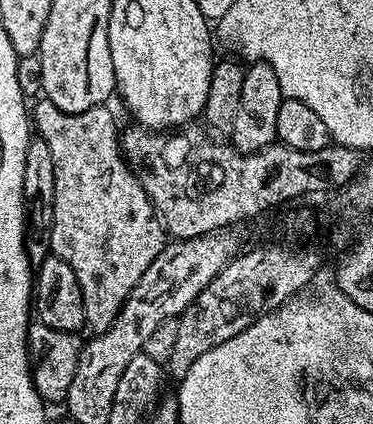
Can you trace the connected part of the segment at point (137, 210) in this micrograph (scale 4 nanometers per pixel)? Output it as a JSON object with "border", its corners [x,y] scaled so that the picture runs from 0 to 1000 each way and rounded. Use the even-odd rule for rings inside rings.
{"border":[[[105,233],[88,248],[88,304],[102,321],[121,328],[121,337],[131,337],[131,356],[142,363],[142,413],[153,413],[153,450],[147,453],[145,474],[134,476],[137,493],[137,587],[134,594],[145,604],[174,611],[174,620],[185,620],[185,630],[196,630],[196,649],[206,649],[206,667],[217,667],[217,705],[228,705],[228,752],[233,755],[231,774],[247,788],[279,785],[303,771],[303,762],[314,752],[314,743],[324,733],[335,705],[351,693],[351,682],[367,677],[367,667],[378,658],[378,649],[389,649],[389,639],[399,630],[399,620],[410,620],[410,611],[421,611],[421,601],[432,601],[432,592],[453,575],[453,552],[437,538],[437,519],[416,498],[416,481],[394,467],[389,441],[378,441],[370,417],[351,401],[340,384],[340,373],[330,368],[324,349],[324,304],[308,297],[308,276],[287,259],[284,245],[249,252],[239,262],[217,262],[214,267],[177,267],[123,233]]]}

